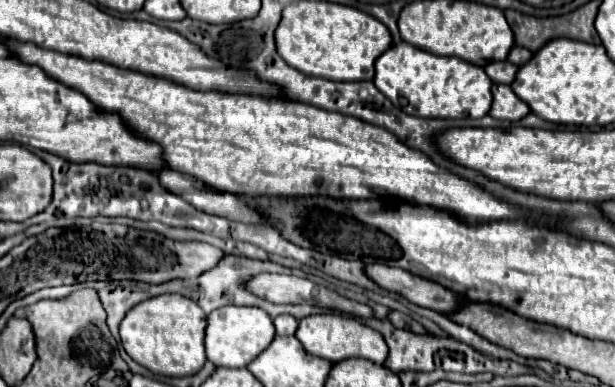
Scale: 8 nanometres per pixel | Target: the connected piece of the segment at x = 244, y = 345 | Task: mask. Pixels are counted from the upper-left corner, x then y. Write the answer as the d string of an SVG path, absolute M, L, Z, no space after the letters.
M222 306L208 316L206 326L206 358L216 366L224 368L244 368L274 340L274 324L270 316L252 306Z

